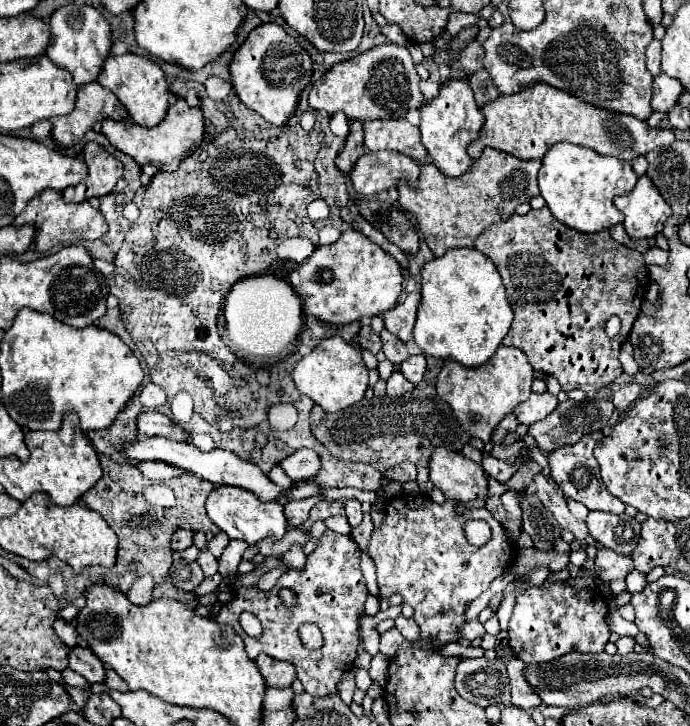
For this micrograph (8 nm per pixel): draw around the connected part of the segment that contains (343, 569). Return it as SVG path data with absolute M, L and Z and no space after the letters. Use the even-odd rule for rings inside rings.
M326 531L322 535L320 547L308 557L304 569L286 571L276 581L274 589L264 593L258 587L240 587L232 593L232 601L228 601L220 613L214 617L218 623L238 621L242 611L254 613L262 623L262 635L258 639L248 637L246 633L238 633L246 645L246 653L250 659L256 659L260 653L266 653L280 661L290 661L296 667L298 679L302 681L306 693L314 697L324 697L336 693L336 685L340 677L354 665L356 647L358 647L358 617L364 611L364 603L368 597L368 589L364 577L360 573L360 549L348 535L338 535L334 531ZM280 589L290 589L296 595L294 607L284 607L278 599ZM302 623L316 623L324 635L324 647L318 651L310 651L302 645L298 627Z

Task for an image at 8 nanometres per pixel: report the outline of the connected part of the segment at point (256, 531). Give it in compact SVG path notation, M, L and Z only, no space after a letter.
M220 485L216 487L208 499L206 499L206 511L212 523L224 531L230 539L242 539L248 545L254 545L266 537L284 537L288 525L284 517L284 505L280 503L262 503L252 497L252 493L246 493L246 489L236 489L230 485Z

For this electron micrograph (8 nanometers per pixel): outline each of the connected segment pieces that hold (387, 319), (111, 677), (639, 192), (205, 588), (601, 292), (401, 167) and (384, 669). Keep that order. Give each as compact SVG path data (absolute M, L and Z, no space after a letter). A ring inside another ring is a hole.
M408 293L404 299L400 299L400 303L390 309L388 313L384 313L384 327L396 335L402 343L412 341L412 329L414 329L414 321L416 321L416 309L420 305L420 293Z
M106 669L108 673L108 683L104 683L108 689L116 689L116 691L128 691L128 685L122 681L122 677L118 673L114 673L112 669Z
M646 175L638 179L628 195L616 197L614 205L624 215L624 227L632 239L656 237L662 231L664 221L672 215L670 205Z
M219 573L213 577L205 578L203 582L193 591L197 596L203 596L215 591L223 582L223 578Z
M548 207L538 211L532 209L528 215L514 213L514 217L508 221L490 225L476 239L476 249L488 255L498 267L510 307L514 311L512 327L502 343L520 347L528 355L534 371L556 377L564 391L582 389L584 393L594 393L610 385L622 373L622 365L618 361L620 345L626 341L650 285L642 253L626 249L614 241L608 231L592 233L592 237L572 233L572 229L564 229L564 225L560 225L560 221L548 213ZM612 315L624 319L624 329L614 339L604 331L604 325Z
M366 153L360 157L350 173L356 193L368 197L380 191L388 191L398 185L398 181L408 181L410 185L420 175L420 163L402 153Z
M379 652L372 658L368 670L371 679L383 686L387 683L388 679L388 663L389 659Z

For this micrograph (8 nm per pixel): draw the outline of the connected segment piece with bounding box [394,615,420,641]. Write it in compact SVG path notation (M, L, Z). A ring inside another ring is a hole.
M402 615L394 619L394 627L404 635L404 639L410 639L410 641L412 641L412 637L418 637L420 635L418 625L414 623L414 619L404 619Z

